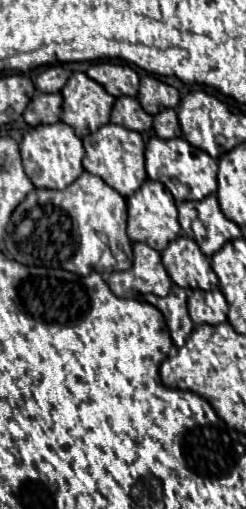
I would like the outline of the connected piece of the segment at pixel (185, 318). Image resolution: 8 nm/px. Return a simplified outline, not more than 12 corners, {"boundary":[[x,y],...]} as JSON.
{"boundary":[[175,286],[165,298],[143,294],[167,320],[177,348],[193,330],[187,294]]}

